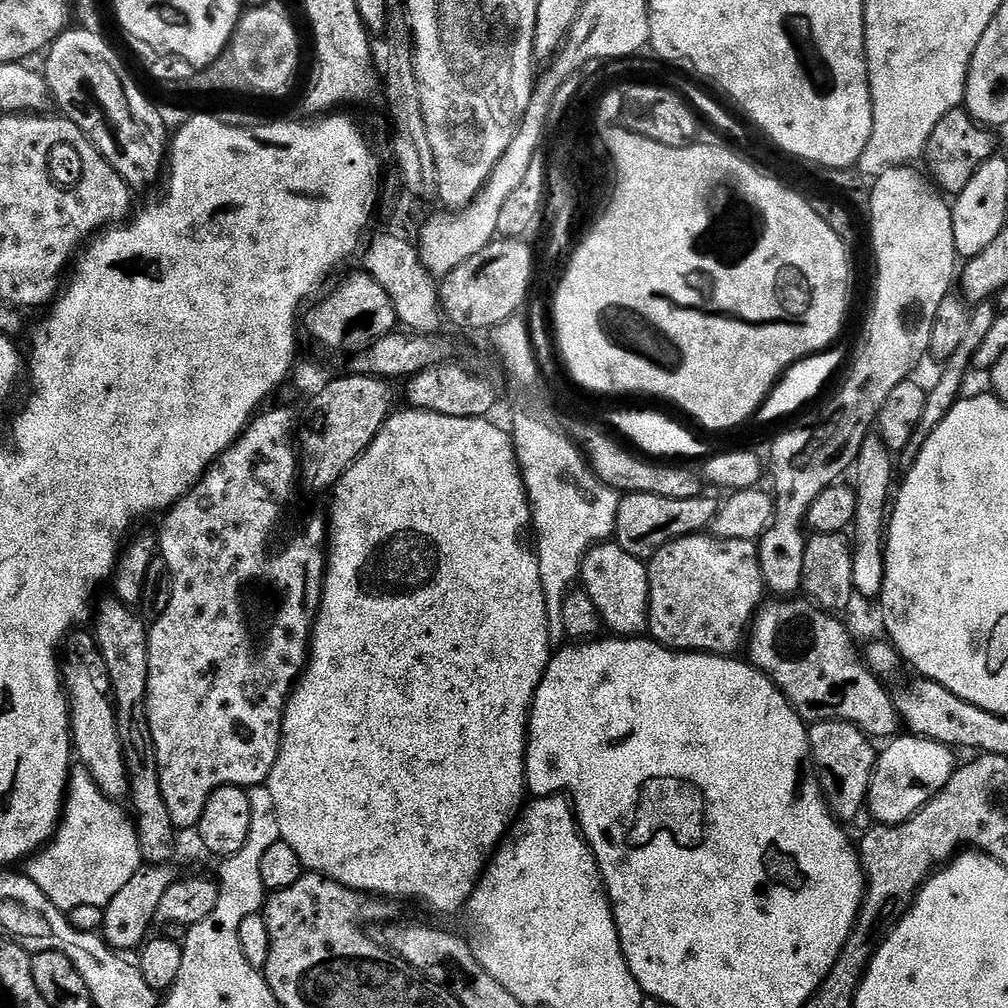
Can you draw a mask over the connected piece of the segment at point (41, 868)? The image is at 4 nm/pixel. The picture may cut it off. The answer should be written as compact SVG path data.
M77 767L69 775L60 826L50 843L35 853L26 864L28 879L34 881L43 890L44 897L61 912L68 914L80 907L104 908L114 898L114 894L118 894L118 890L122 890L122 886L126 886L126 882L130 882L130 878L134 878L134 874L141 868L140 839L135 823L130 819L129 813L124 813L120 808L123 807L97 786L87 768Z

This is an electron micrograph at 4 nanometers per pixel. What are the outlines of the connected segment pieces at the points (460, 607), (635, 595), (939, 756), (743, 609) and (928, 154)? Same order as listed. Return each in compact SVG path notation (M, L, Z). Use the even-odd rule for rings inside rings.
M393 411L371 446L363 454L357 456L356 461L344 471L343 478L334 489L336 497L332 500L332 524L330 520L330 535L326 545L324 593L320 599L320 611L316 614L316 623L313 624L310 633L308 663L304 665L303 673L292 689L286 709L289 717L300 716L304 712L304 724L308 729L299 728L298 725L292 723L285 727L282 733L283 747L281 747L280 756L276 759L276 765L272 768L272 773L267 778L266 786L274 798L280 839L285 840L292 847L294 854L298 854L301 865L308 872L316 872L319 876L328 876L347 888L353 888L356 892L379 894L384 898L392 898L388 896L417 896L418 899L425 900L436 912L456 912L459 908L461 911L473 893L477 891L481 872L484 871L494 849L508 835L510 825L518 816L518 809L526 800L526 795L524 796L524 792L526 793L524 757L528 751L528 714L532 711L532 699L540 680L544 677L544 668L550 659L548 607L542 590L542 578L535 551L530 547L529 541L528 544L524 541L524 531L529 531L530 528L532 509L528 507L528 491L524 489L524 478L520 474L520 464L516 461L516 449L512 447L511 435L505 429L503 432L498 425L491 424L491 419L488 418L479 416L454 418L433 412L407 411Z
M601 542L599 544L595 544L594 547L589 549L587 553L584 555L584 563L580 565L580 580L582 581L583 591L586 591L590 594L590 598L594 602L594 606L598 606L598 610L600 611L600 619L602 621L603 627L605 629L608 628L609 633L615 634L620 638L636 638L641 635L649 627L648 623L648 565L645 563L643 559L635 552L628 552L625 548L620 547L619 543L616 542Z
M911 734L899 735L887 744L889 745L877 755L868 787L866 808L877 823L894 825L911 818L921 806L939 793L940 780L934 778L934 784L924 784L924 768L932 768L932 764L936 768L938 764L946 772L948 764L956 764L956 758L947 745L936 744L932 740Z
M697 534L694 536L680 536L676 539L680 543L680 552L684 550L684 560L680 560L680 574L664 576L666 578L666 594L672 594L668 600L680 600L680 612L677 619L686 621L690 630L696 630L704 624L704 640L689 639L686 644L689 652L711 652L713 654L729 654L736 647L743 645L746 633L761 607L760 599L766 592L766 577L760 569L760 550L750 540L721 540L711 534Z
M964 110L948 112L938 122L938 126L934 126L922 160L923 163L928 163L927 175L941 193L959 194L968 185L973 174L997 151L996 140L988 132L991 131L977 124Z

